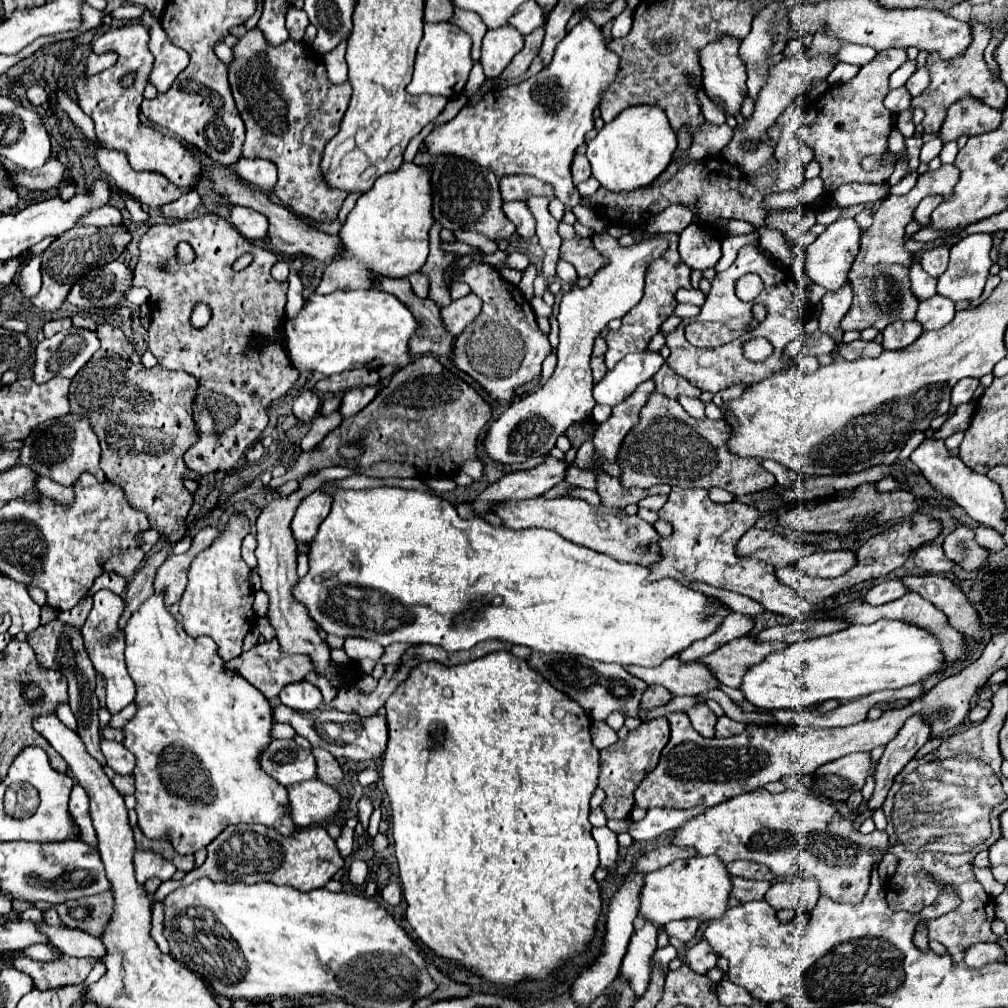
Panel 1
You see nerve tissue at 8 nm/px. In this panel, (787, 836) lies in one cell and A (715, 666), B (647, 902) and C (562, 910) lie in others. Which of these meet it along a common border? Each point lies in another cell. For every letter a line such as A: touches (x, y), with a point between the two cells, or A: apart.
A: apart
B: touches (714, 857)
C: apart

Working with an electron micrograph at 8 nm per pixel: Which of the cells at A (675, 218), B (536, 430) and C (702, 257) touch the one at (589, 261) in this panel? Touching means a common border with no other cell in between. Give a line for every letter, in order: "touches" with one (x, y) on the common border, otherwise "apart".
A: apart
B: touches (600, 253)
C: apart

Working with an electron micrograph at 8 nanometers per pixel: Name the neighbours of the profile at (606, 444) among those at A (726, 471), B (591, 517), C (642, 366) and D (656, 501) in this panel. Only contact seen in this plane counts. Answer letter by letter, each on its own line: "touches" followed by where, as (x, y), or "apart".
A: touches (633, 425)
B: apart
C: touches (631, 391)
D: apart

